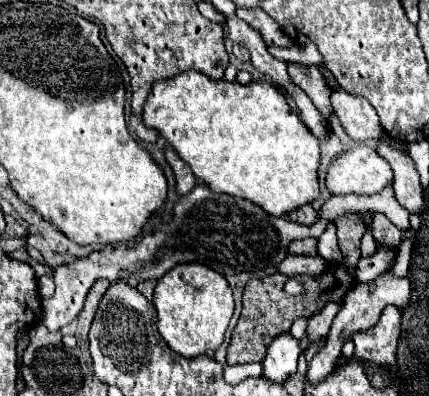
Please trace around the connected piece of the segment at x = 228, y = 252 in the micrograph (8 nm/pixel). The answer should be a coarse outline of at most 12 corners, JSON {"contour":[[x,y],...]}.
{"contour":[[197,184],[135,246],[59,266],[41,322],[61,330],[99,278],[137,286],[181,262],[225,276],[321,236]]}

